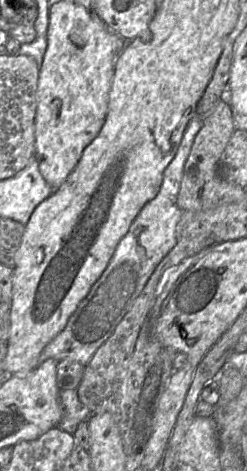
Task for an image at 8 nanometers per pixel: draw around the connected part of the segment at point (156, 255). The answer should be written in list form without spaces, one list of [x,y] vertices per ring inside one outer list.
[[[194,115],[191,119],[183,134],[175,157],[164,170],[162,185],[157,196],[146,203],[141,209],[127,234],[117,245],[108,266],[91,287],[87,296],[80,302],[64,329],[45,347],[40,355],[39,363],[47,359],[55,359],[58,362],[64,359],[70,359],[79,362],[83,366],[87,365],[95,352],[112,335],[116,326],[130,310],[159,263],[176,245],[178,241],[178,224],[183,213],[177,205],[177,197],[183,178],[184,165],[190,154],[194,139],[204,124],[204,120],[197,115]]]

